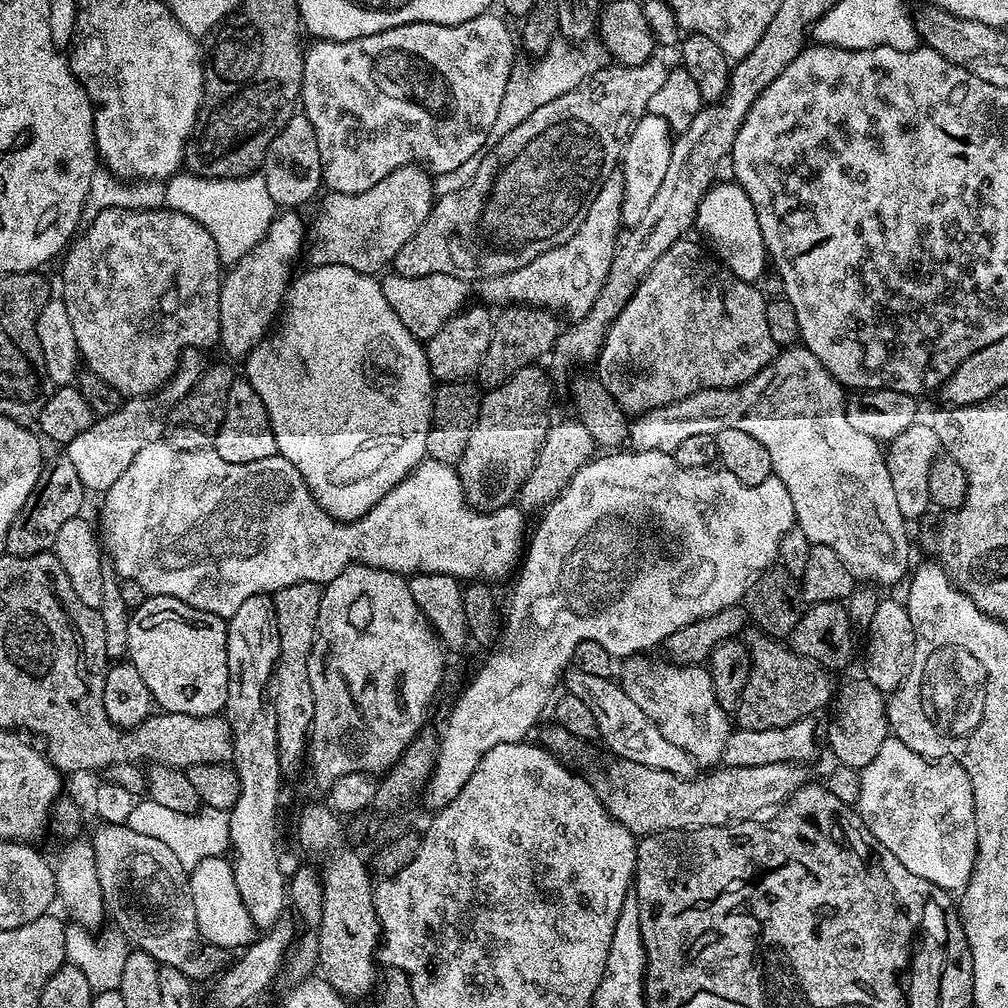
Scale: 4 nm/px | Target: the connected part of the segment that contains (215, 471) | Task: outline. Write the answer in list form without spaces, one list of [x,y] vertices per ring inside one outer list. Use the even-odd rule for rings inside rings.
[[[163,442],[146,446],[146,450],[138,450],[138,458],[134,458],[134,462],[130,462],[130,467],[123,472],[122,478],[118,478],[118,482],[114,482],[114,486],[110,486],[108,491],[103,493],[102,500],[104,500],[104,513],[100,516],[101,525],[99,524],[102,529],[102,548],[107,559],[115,566],[116,574],[121,580],[138,582],[138,586],[142,586],[142,590],[148,596],[178,598],[198,610],[225,618],[233,616],[238,606],[246,602],[246,598],[275,594],[286,586],[294,586],[294,582],[314,582],[323,586],[338,578],[338,574],[342,574],[342,570],[346,570],[352,564],[365,564],[371,568],[381,568],[387,572],[401,574],[437,572],[455,576],[461,582],[493,582],[492,580],[500,580],[503,576],[513,575],[514,565],[521,555],[522,545],[526,540],[526,528],[524,532],[526,516],[519,507],[509,506],[493,512],[476,511],[468,505],[468,499],[465,498],[462,490],[460,475],[456,473],[455,467],[427,458],[407,478],[398,482],[394,490],[385,494],[369,512],[347,522],[336,520],[330,514],[326,514],[322,506],[318,506],[306,482],[298,474],[298,470],[290,466],[290,462],[282,455],[277,454],[270,458],[261,458],[258,462],[239,464],[226,462],[226,458],[218,458],[218,454],[212,448],[183,452]]]

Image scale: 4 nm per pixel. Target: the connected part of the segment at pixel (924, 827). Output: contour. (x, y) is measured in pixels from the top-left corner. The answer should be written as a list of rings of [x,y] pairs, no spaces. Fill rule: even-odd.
[[[888,738],[882,742],[881,749],[878,750],[874,760],[865,768],[859,769],[858,772],[858,776],[860,776],[860,797],[856,800],[856,808],[860,811],[858,820],[868,828],[872,839],[880,847],[890,850],[890,854],[894,854],[894,858],[898,858],[898,862],[902,862],[902,866],[906,866],[906,870],[910,870],[910,874],[918,874],[918,878],[926,878],[940,888],[963,890],[972,876],[972,864],[976,860],[976,809],[972,807],[972,780],[968,777],[968,771],[959,764],[955,762],[935,764],[932,760],[935,759],[929,758],[925,753],[910,750],[910,746],[906,746],[906,742],[901,740]]]

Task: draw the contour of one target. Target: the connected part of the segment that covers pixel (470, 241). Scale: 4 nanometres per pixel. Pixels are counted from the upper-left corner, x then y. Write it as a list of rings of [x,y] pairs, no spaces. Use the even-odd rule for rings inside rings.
[[[651,58],[642,65],[621,64],[613,66],[614,68],[600,68],[597,70],[596,76],[589,75],[584,83],[579,84],[574,90],[554,98],[554,102],[546,102],[546,106],[538,106],[538,110],[534,110],[534,114],[530,114],[530,118],[526,118],[526,122],[514,126],[514,130],[510,130],[510,134],[499,137],[495,141],[496,145],[493,143],[480,156],[478,174],[474,174],[471,182],[462,186],[462,190],[454,190],[454,194],[441,196],[433,203],[426,222],[422,222],[422,226],[418,226],[414,238],[410,238],[410,242],[406,242],[406,246],[402,246],[402,250],[398,250],[394,261],[395,271],[402,276],[450,274],[454,278],[462,278],[469,282],[485,280],[498,274],[510,274],[510,270],[518,270],[522,266],[526,266],[526,262],[534,262],[534,258],[546,254],[546,250],[550,250],[554,246],[562,246],[562,242],[569,240],[578,230],[578,226],[584,220],[584,215],[588,212],[588,207],[592,205],[592,200],[598,194],[598,190],[603,186],[604,181],[617,171],[628,135],[634,130],[636,122],[647,113],[650,98],[654,98],[654,93],[661,88],[662,82],[666,82],[669,69],[663,68],[657,60]]]

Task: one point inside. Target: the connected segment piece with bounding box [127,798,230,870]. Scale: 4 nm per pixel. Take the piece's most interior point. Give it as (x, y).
(193, 837)

